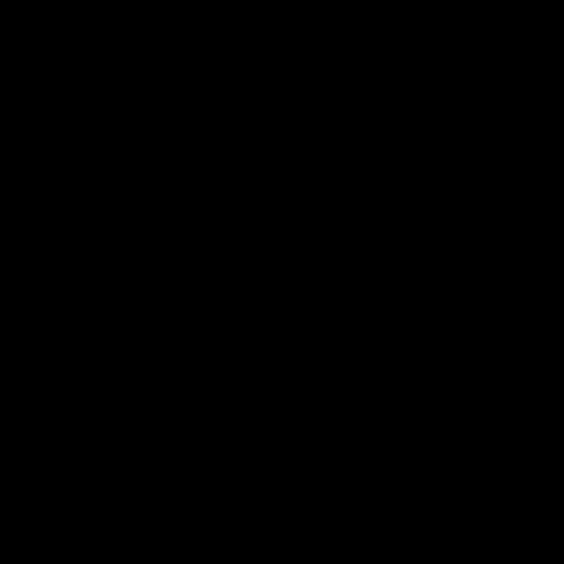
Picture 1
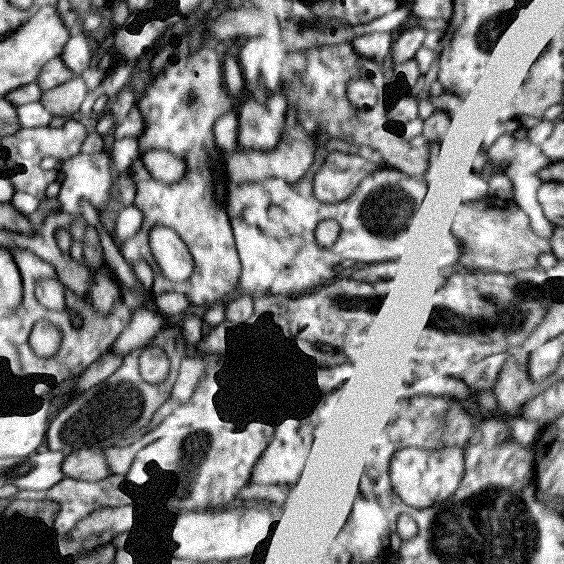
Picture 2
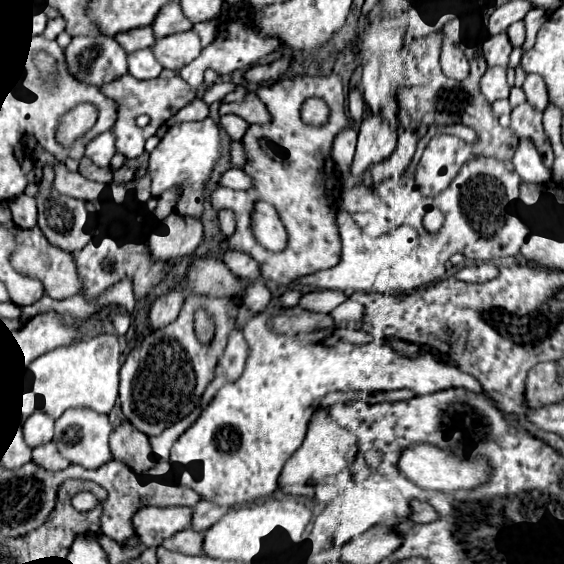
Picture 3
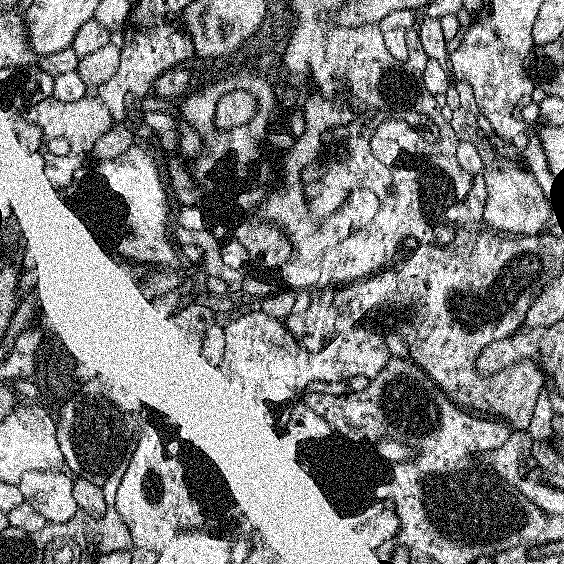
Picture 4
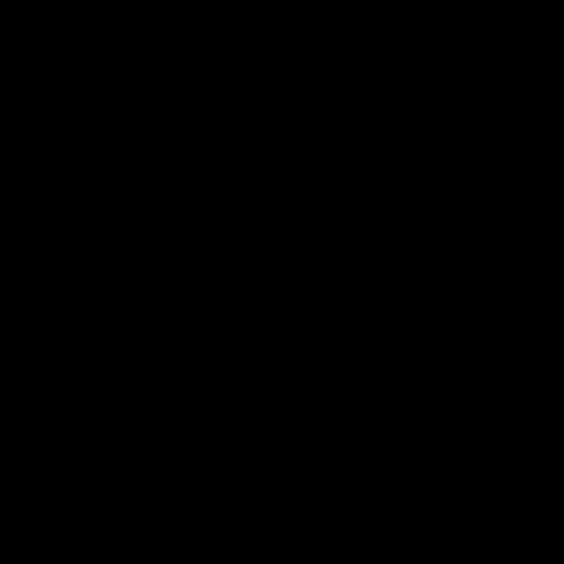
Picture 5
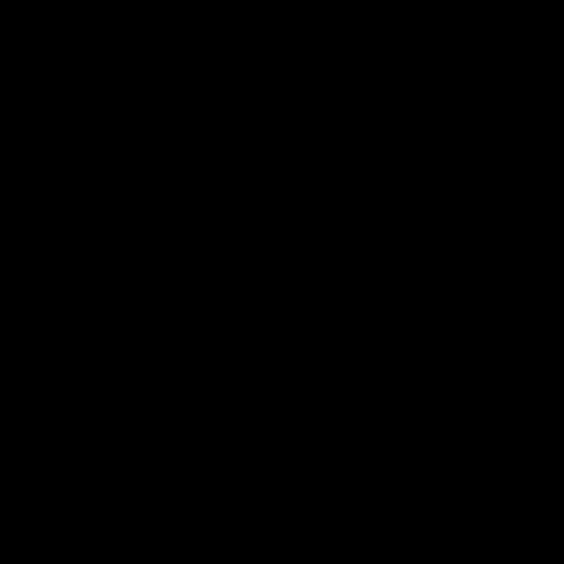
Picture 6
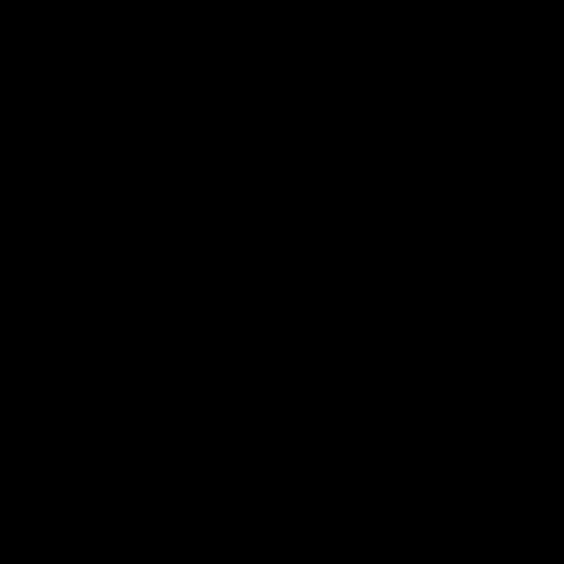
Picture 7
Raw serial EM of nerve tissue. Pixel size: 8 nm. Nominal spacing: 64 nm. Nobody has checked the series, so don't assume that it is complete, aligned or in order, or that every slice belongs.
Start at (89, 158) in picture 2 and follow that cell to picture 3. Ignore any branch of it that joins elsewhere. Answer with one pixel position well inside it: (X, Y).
(185, 157)

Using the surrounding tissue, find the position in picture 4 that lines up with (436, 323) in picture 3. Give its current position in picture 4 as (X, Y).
(395, 294)

